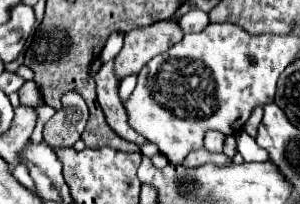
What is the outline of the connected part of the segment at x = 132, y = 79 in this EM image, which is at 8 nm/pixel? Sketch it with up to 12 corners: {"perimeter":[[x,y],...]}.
{"perimeter":[[137,76],[125,77],[119,87],[119,97],[125,102],[134,90]]}

